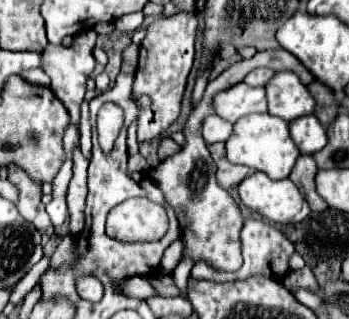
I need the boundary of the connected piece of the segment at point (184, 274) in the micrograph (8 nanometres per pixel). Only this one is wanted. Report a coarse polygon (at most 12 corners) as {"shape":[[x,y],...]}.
{"shape":[[181,261],[173,271],[183,299],[187,299],[187,279],[193,261]]}

